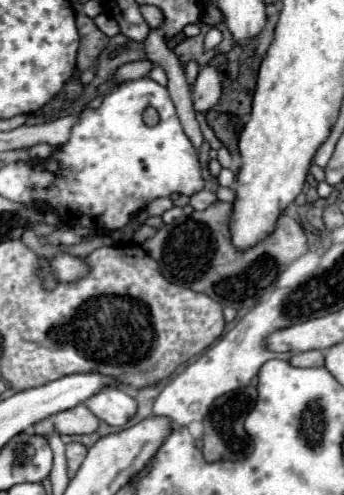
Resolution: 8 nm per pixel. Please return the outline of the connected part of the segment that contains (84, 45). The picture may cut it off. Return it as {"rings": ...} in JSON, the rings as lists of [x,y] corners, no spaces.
{"rings":[[[77,17],[77,29],[81,37],[81,47],[77,53],[77,71],[81,73],[97,61],[99,53],[107,47],[109,37],[101,33],[93,23],[93,19],[89,17]]]}

